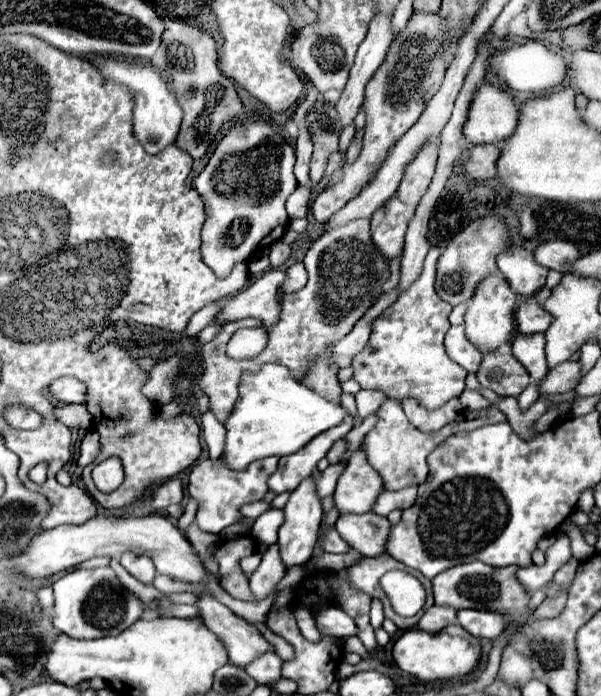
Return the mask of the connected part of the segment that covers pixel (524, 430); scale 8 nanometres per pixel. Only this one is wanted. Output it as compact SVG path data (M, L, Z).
M503 398L497 408L501 408L507 416L507 422L511 424L511 428L517 432L519 438L523 440L531 440L538 433L534 431L533 426L535 422L543 416L543 412L549 408L551 404L549 402L543 402L543 400L537 400L533 402L525 412L519 408L519 402L517 398Z

